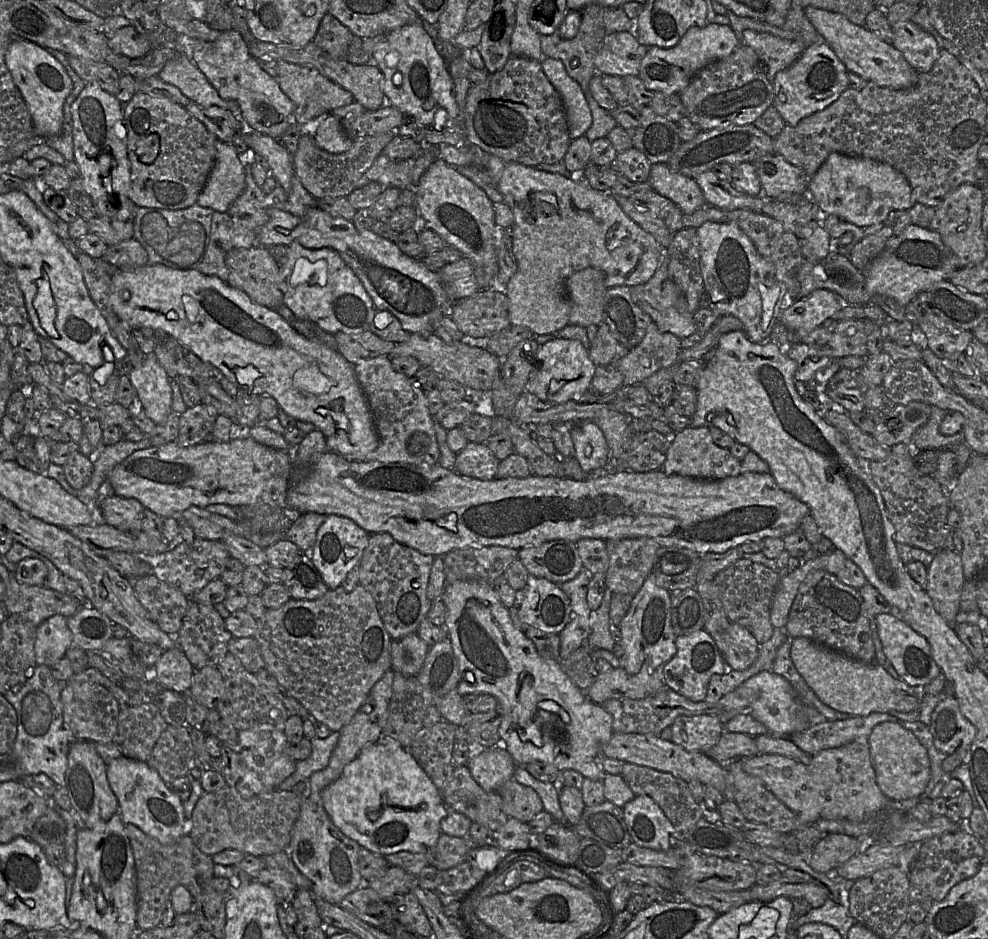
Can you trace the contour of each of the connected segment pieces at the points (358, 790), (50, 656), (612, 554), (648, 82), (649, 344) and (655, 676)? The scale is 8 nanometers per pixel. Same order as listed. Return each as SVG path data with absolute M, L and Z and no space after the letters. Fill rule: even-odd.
M383 736L379 741L369 744L363 748L359 755L345 766L341 776L323 790L322 801L324 809L332 822L344 835L357 842L362 848L367 849L374 854L383 856L401 851L422 853L435 847L440 835L442 834L440 827L441 820L447 815L449 810L443 800L442 793L435 786L423 768L417 763L413 755L397 740L386 738L385 736Z
M54 615L36 628L34 650L38 665L51 667L65 656L68 648L73 645L67 618L63 615Z
M649 538L605 541L609 555L606 589L613 594L635 595L652 574L660 546Z
M708 23L693 27L671 48L649 47L638 77L652 92L680 95L698 71L713 61L729 56L739 45L740 39L729 25Z
M651 323L642 341L618 359L624 385L643 384L661 369L674 366L681 353L681 339Z
M643 666L639 673L631 675L624 668L612 668L607 673L598 674L593 684L587 689L587 696L596 704L603 705L609 699L630 698L643 699L659 692L664 686L662 670Z

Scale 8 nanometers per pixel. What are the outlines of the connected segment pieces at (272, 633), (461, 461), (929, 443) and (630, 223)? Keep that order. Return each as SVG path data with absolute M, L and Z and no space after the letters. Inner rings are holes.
M360 584L350 592L345 591L342 587L329 589L318 599L306 600L291 598L279 608L267 609L265 614L258 619L258 629L253 637L255 637L259 644L261 654L265 662L264 668L266 668L277 679L277 681L287 689L290 695L305 707L309 713L309 717L314 721L324 723L332 732L340 732L341 729L351 721L358 709L366 701L370 690L375 683L384 675L385 672L391 669L390 651L393 639L383 624L374 598L371 593Z
M468 441L465 448L456 455L454 470L464 477L489 481L496 478L499 462L500 461L489 449L487 443L474 443Z
M936 407L932 408L928 421L914 433L908 442L914 451L914 455L917 456L923 451L929 450L947 450L963 444L963 430L951 436L940 433L939 426L947 412L949 411Z
M440 145L437 148L437 159L445 161L448 165L456 166L476 166L484 170L489 177L493 185L502 194L505 203L509 206L513 213L513 225L510 228L512 236L512 251L517 264L517 271L515 275L505 286L505 295L508 299L508 313L510 323L516 326L523 326L530 329L535 336L555 334L565 326L569 324L569 317L571 313L571 304L565 294L564 285L565 281L574 273L585 268L596 268L602 271L605 275L605 285L607 288L613 286L627 286L629 288L636 287L638 285L646 283L655 273L659 266L659 261L664 254L664 248L662 248L654 236L644 230L640 225L628 217L617 200L613 195L609 193L603 193L601 191L591 188L583 179L572 179L569 176L563 176L560 174L550 173L546 171L537 170L532 166L525 166L516 162L506 162L497 156L486 153L481 148L475 145Z

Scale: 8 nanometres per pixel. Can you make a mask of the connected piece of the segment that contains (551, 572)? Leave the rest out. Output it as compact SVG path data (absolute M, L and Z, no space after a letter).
M565 540L521 548L518 559L530 575L555 584L574 579L583 569L575 543Z

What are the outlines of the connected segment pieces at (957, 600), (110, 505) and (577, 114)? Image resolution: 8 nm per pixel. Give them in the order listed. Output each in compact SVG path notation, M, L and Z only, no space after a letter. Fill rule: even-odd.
M939 550L934 553L927 570L926 592L937 612L954 625L954 618L961 610L961 596L966 583L961 557L954 551Z
M118 495L107 497L98 503L100 516L98 521L116 527L128 533L142 531L142 518L145 507L135 498Z
M544 56L540 62L545 75L562 98L570 139L585 136L592 124L592 115L581 86L568 75L562 61Z

